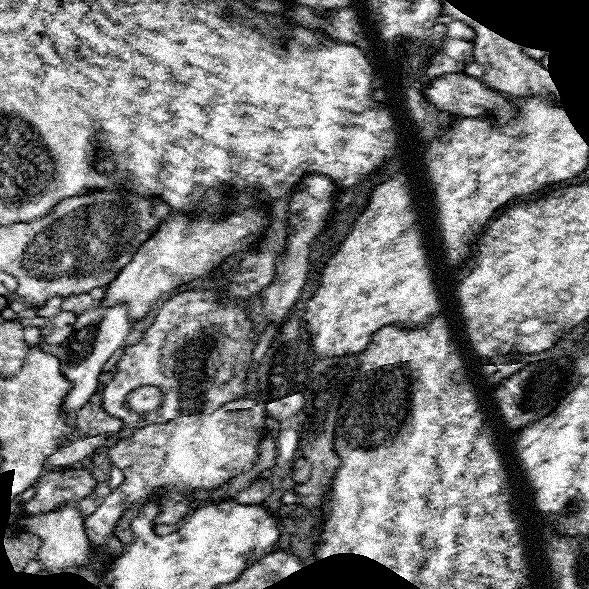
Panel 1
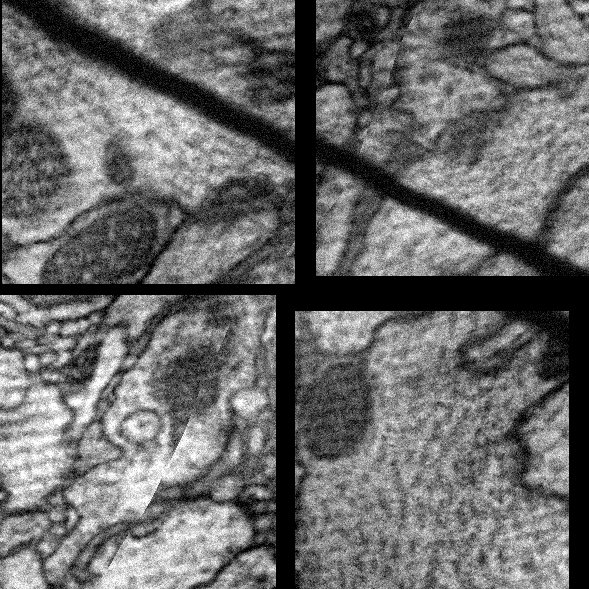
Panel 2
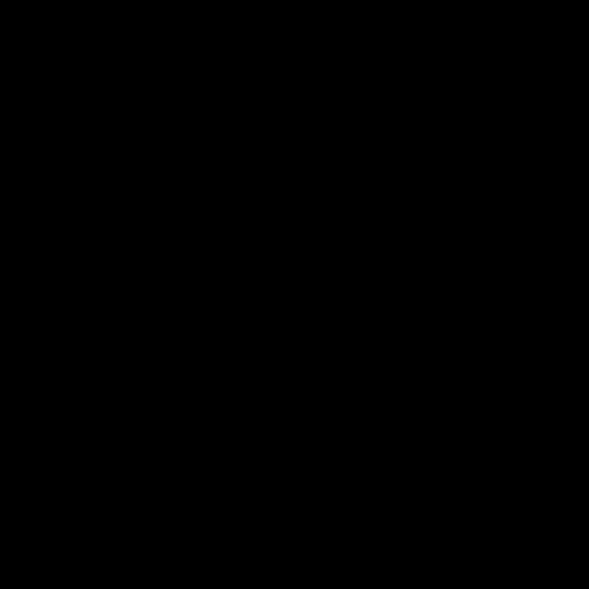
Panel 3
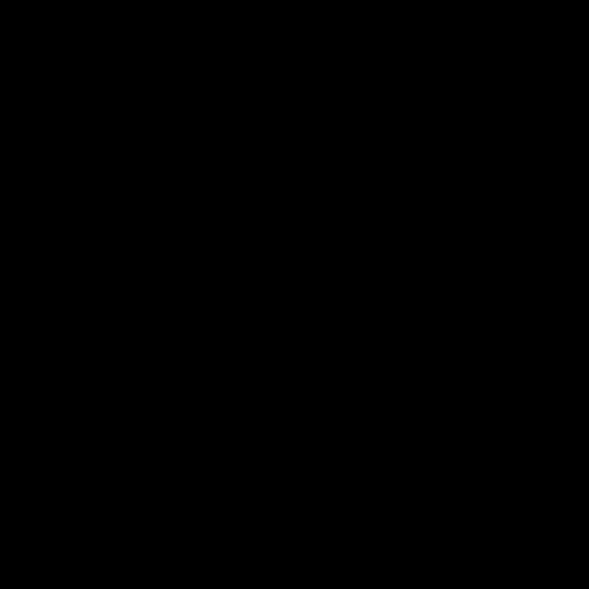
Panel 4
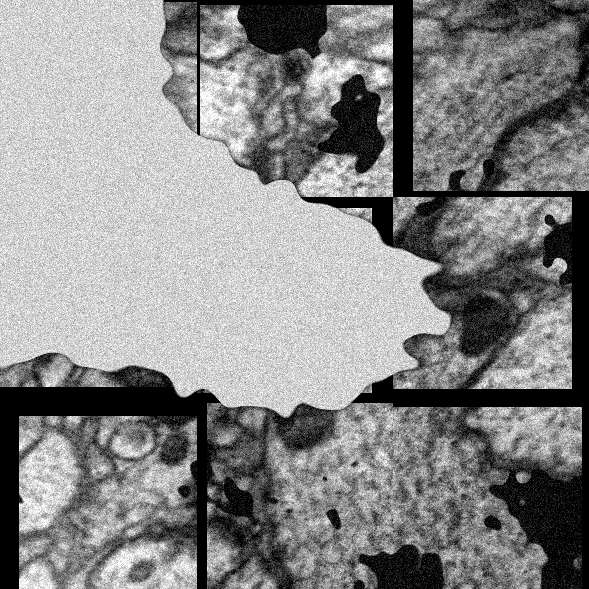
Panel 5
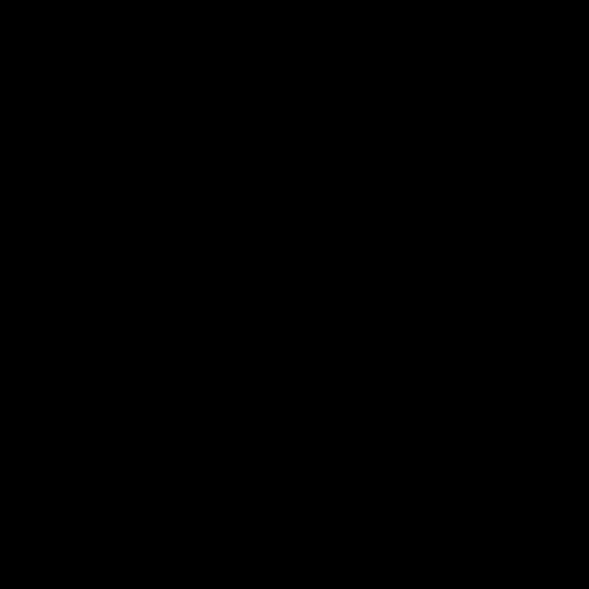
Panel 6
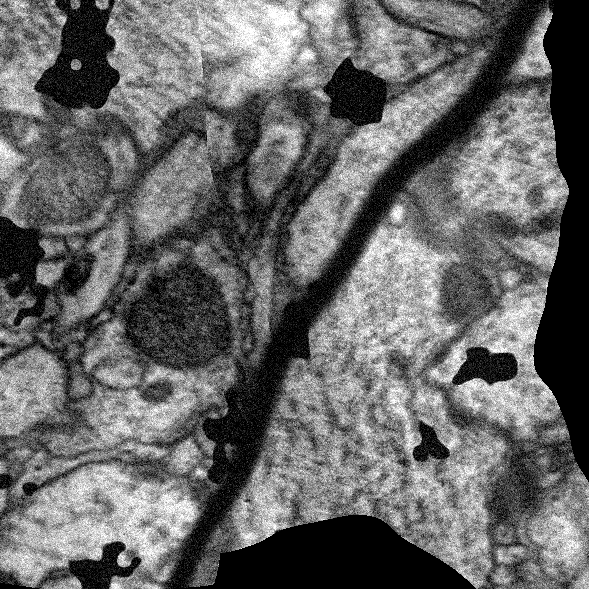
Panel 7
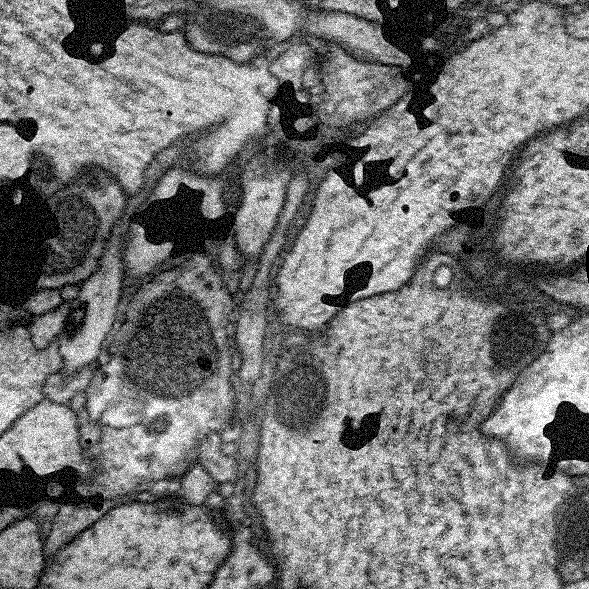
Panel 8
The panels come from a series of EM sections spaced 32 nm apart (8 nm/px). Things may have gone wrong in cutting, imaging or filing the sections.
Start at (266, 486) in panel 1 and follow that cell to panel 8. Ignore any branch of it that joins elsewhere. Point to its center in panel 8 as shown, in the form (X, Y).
(196, 484)

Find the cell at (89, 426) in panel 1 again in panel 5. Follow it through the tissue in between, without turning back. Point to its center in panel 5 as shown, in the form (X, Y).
(99, 466)

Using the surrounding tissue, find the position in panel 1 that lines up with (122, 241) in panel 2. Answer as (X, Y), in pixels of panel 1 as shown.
(105, 228)

